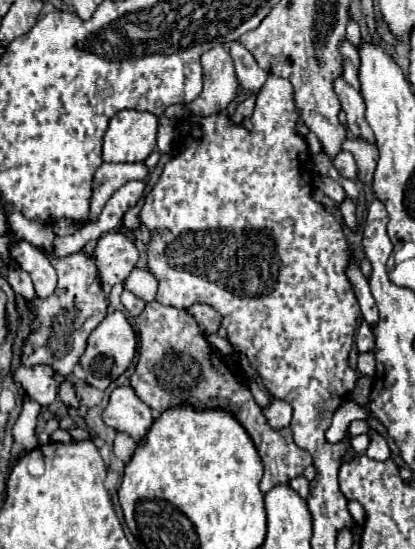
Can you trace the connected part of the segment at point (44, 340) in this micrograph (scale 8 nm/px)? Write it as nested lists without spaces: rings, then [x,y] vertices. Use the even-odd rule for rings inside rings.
[[[76,251],[70,253],[66,257],[48,257],[50,263],[66,263],[66,267],[70,269],[70,273],[80,273],[84,279],[84,295],[90,299],[88,305],[80,307],[76,299],[72,301],[64,301],[68,303],[66,307],[60,307],[58,315],[54,319],[50,319],[50,297],[42,299],[42,297],[34,297],[32,299],[32,311],[40,323],[38,329],[30,331],[30,335],[24,339],[24,347],[22,347],[22,365],[24,367],[36,367],[36,365],[50,365],[54,369],[54,373],[68,377],[74,369],[74,365],[80,361],[80,355],[86,349],[86,339],[88,335],[100,325],[100,321],[106,317],[106,309],[108,309],[108,295],[102,289],[102,281],[94,263],[94,257],[88,255],[86,251]]]

